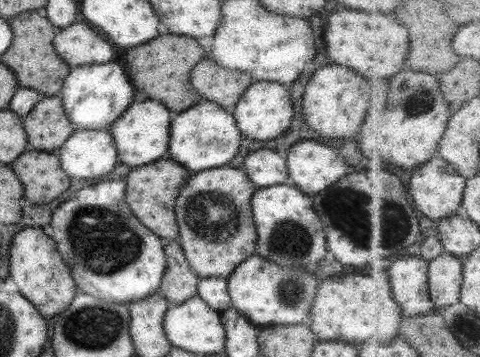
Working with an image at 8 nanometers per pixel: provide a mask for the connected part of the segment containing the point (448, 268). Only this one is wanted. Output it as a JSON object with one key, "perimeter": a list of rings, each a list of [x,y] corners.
{"perimeter":[[[443,252],[430,262],[428,273],[431,300],[438,308],[460,302],[464,284],[464,259]]]}

